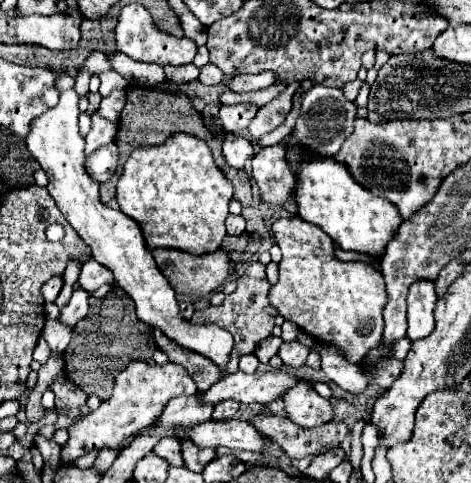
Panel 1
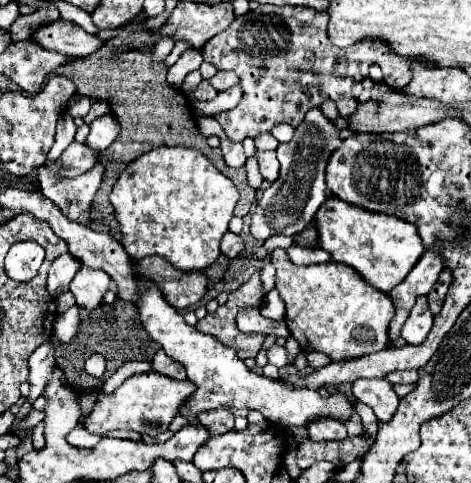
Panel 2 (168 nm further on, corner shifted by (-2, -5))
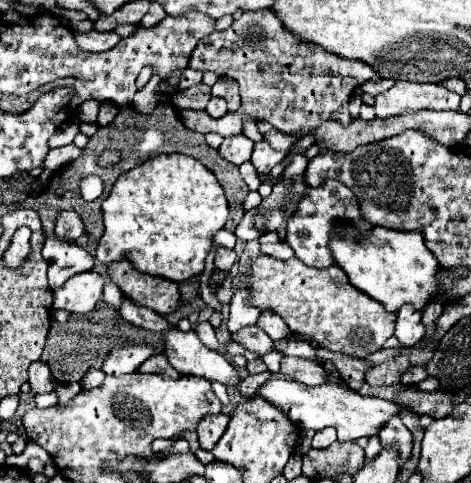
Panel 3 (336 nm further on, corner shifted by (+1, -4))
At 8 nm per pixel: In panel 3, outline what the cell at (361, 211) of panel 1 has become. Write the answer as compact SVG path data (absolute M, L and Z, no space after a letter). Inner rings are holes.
M340 224L338 232L340 238L332 238L328 242L334 262L348 274L352 286L384 304L388 312L398 312L402 304L412 304L416 310L422 310L430 300L444 294L442 286L434 278L438 262L424 246L420 232L402 232L384 226L360 230L352 224ZM352 232L354 238L346 238Z

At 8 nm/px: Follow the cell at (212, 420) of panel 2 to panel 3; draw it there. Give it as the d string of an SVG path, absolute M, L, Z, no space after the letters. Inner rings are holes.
M214 414L214 416L204 416L200 420L200 424L196 426L198 438L200 438L200 448L204 450L212 450L216 440L220 440L220 436L224 434L226 426L228 426L230 416L228 414Z

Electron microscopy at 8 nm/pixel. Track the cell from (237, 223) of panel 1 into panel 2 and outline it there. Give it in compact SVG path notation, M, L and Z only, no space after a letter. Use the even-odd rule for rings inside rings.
M227 231L223 235L223 241L221 241L221 255L229 257L229 259L235 259L235 257L241 255L241 251L243 251L243 239L239 235Z

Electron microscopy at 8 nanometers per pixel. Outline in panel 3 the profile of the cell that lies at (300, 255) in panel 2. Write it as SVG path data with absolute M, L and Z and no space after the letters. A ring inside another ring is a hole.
M274 242L274 244L262 244L262 252L272 256L272 258L280 258L280 260L288 260L294 258L294 250L290 248L290 244L286 242Z

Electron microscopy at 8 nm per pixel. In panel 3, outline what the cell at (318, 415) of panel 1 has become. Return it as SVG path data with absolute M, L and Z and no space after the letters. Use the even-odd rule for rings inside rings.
M324 428L314 434L312 448L328 448L332 442L336 442L336 430L334 428Z

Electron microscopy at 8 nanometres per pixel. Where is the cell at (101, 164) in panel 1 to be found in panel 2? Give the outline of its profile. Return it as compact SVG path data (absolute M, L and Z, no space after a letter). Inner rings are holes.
M97 163L91 171L75 177L75 179L61 179L61 177L51 177L47 173L47 167L41 165L37 171L37 179L41 185L41 191L47 195L47 199L55 201L71 221L87 223L89 221L89 209L93 195L97 193L105 167Z

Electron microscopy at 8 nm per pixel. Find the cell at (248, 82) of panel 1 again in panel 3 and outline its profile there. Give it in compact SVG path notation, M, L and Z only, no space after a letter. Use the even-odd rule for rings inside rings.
M212 96L210 102L208 102L208 106L206 106L206 112L208 112L212 118L220 118L220 116L224 116L224 114L228 112L228 110L226 110L226 102L224 102L224 98Z

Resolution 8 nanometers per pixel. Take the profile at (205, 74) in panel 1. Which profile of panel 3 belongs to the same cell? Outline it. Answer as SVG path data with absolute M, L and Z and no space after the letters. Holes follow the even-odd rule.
M220 78L212 86L212 96L220 96L228 102L228 112L236 112L240 106L240 94L238 94L238 82L232 78Z

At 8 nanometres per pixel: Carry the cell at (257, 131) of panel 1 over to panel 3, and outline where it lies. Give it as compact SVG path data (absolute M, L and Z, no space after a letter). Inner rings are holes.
M250 161L245 162L241 166L239 166L239 171L244 181L246 182L249 190L258 191L261 182L258 177L258 173L252 163Z

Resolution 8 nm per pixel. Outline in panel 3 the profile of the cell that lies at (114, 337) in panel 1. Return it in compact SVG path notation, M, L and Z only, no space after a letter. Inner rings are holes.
M98 304L90 314L86 316L78 316L78 314L70 314L68 322L58 324L54 322L50 332L48 332L48 340L44 346L44 352L40 356L40 360L48 362L52 376L56 382L66 384L66 382L80 382L84 376L84 370L88 368L102 368L102 362L106 360L106 356L110 354L112 348L118 346L132 346L132 344L142 344L142 346L150 346L156 352L162 350L162 338L158 332L134 326L130 322L126 322L116 308L108 306L108 304ZM78 356L76 364L72 364L70 370L66 370L66 358Z

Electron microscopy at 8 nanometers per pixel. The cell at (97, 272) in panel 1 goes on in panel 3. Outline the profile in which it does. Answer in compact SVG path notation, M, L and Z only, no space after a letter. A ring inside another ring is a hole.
M88 270L68 278L54 290L54 308L64 308L70 314L88 314L102 298L104 278L96 270Z

